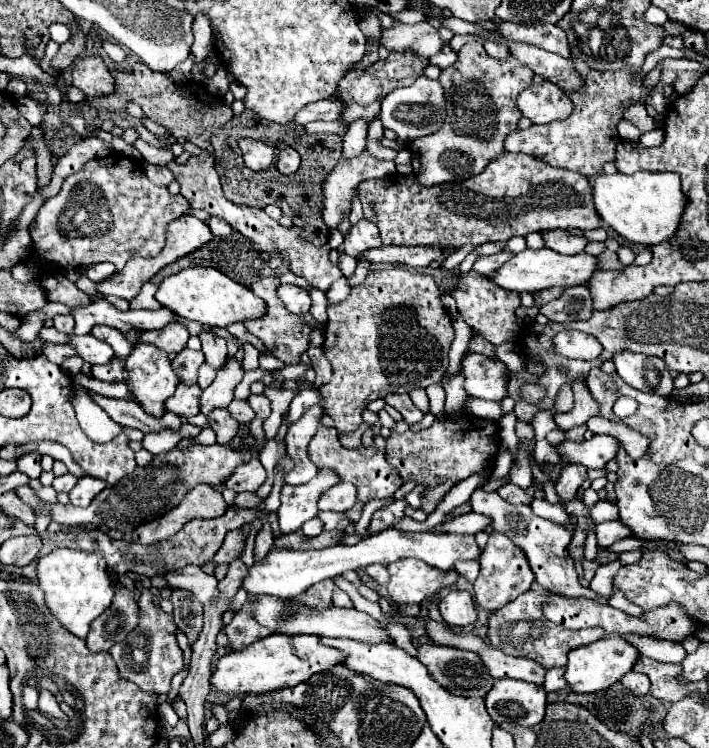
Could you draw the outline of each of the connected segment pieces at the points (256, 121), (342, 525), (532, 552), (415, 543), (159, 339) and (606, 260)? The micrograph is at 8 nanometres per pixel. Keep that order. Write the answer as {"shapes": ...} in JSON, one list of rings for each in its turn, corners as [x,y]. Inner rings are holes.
{"shapes":[[[[246,109],[244,113],[232,117],[221,130],[214,133],[212,147],[214,147],[216,171],[220,175],[222,189],[230,201],[242,203],[242,205],[254,205],[254,207],[262,207],[262,209],[268,203],[274,203],[282,209],[284,215],[288,215],[292,219],[294,225],[306,229],[306,237],[310,237],[310,241],[314,241],[314,245],[324,245],[328,241],[328,227],[326,227],[326,223],[322,219],[322,211],[320,211],[324,207],[322,185],[324,185],[326,173],[330,173],[342,157],[342,137],[340,135],[306,135],[300,125],[294,125],[294,123],[276,125],[274,121],[260,119],[258,115],[254,115]],[[241,138],[258,139],[272,147],[276,147],[278,141],[290,145],[302,157],[300,169],[290,177],[278,175],[278,171],[274,167],[270,167],[262,173],[250,173],[246,169],[244,161],[240,159],[238,140]]],[[[318,513],[324,529],[336,529],[336,531],[344,531],[350,521],[346,521],[346,515],[344,513]]],[[[478,487],[470,497],[472,511],[486,513],[494,521],[494,531],[506,535],[528,559],[528,565],[532,573],[536,575],[536,583],[540,583],[544,589],[550,589],[552,593],[566,595],[566,597],[590,597],[598,601],[606,601],[604,597],[596,595],[592,589],[584,589],[578,581],[578,573],[574,569],[574,561],[568,555],[568,543],[572,539],[572,531],[576,529],[576,515],[570,515],[568,525],[560,525],[548,519],[542,519],[532,513],[530,505],[512,505],[504,501],[496,491],[488,493],[482,487]]],[[[386,529],[376,535],[366,537],[358,545],[346,547],[346,545],[336,545],[336,547],[326,547],[318,551],[288,551],[288,549],[272,549],[268,557],[264,557],[260,563],[254,563],[250,567],[250,573],[242,581],[242,587],[250,595],[266,593],[274,597],[298,597],[302,595],[308,587],[332,579],[336,575],[342,575],[344,571],[358,571],[366,565],[372,563],[384,563],[384,561],[398,561],[406,557],[422,559],[428,565],[434,565],[438,569],[446,571],[456,571],[454,563],[456,561],[476,561],[480,557],[482,549],[478,547],[476,539],[472,535],[460,535],[460,533],[406,533],[398,529]],[[312,557],[312,563],[310,563]]],[[[170,323],[164,329],[154,329],[154,331],[146,331],[140,337],[140,343],[152,343],[158,345],[160,349],[166,349],[166,353],[174,355],[180,353],[186,347],[188,341],[188,329],[180,323]]],[[[604,251],[600,257],[598,257],[598,269],[620,269],[620,261],[616,257],[616,253],[612,251]]]]}

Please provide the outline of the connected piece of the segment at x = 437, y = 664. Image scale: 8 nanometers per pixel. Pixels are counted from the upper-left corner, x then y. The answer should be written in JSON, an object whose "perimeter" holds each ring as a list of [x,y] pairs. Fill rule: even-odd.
{"perimeter":[[[426,643],[426,645],[418,647],[418,661],[426,665],[426,669],[434,681],[438,681],[446,691],[450,691],[454,695],[484,697],[494,685],[494,679],[490,677],[488,669],[482,665],[482,661],[478,661],[478,657],[474,657],[474,653],[466,653],[462,649]]]}

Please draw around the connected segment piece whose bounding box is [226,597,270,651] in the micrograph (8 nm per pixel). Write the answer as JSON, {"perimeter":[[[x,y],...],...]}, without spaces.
{"perimeter":[[[252,597],[248,598],[247,603],[240,611],[240,615],[234,615],[232,623],[226,625],[226,635],[228,635],[228,641],[232,645],[234,651],[238,649],[244,649],[246,645],[270,635],[270,629],[262,629],[252,617],[250,617],[250,603],[252,603]]]}

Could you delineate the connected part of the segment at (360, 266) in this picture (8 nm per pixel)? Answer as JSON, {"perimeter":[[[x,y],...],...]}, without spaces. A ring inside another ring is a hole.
{"perimeter":[[[363,257],[358,260],[354,274],[348,278],[348,282],[351,288],[357,287],[364,282],[364,279],[366,278],[369,271],[369,265],[370,263]]]}

